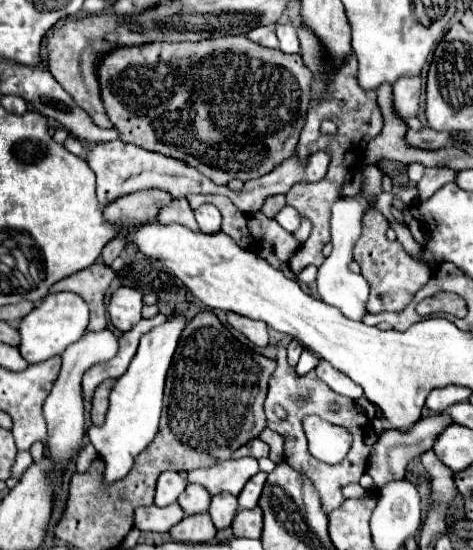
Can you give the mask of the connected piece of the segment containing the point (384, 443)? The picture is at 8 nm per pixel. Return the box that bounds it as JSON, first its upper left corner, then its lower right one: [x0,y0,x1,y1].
[368,413,450,487]

